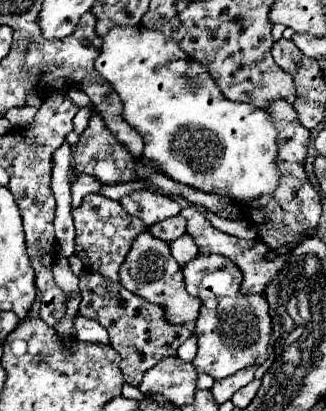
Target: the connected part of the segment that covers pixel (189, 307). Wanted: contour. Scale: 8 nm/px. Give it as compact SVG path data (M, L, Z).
M142 232L134 240L134 244L132 244L130 252L126 254L126 260L120 268L120 284L126 290L134 292L136 296L144 298L146 302L162 306L162 310L166 312L166 320L170 320L172 324L188 324L198 318L202 302L196 296L190 296L186 292L182 270L178 266L178 262L174 260L174 256L170 254L170 246L164 240L150 236L150 232Z

